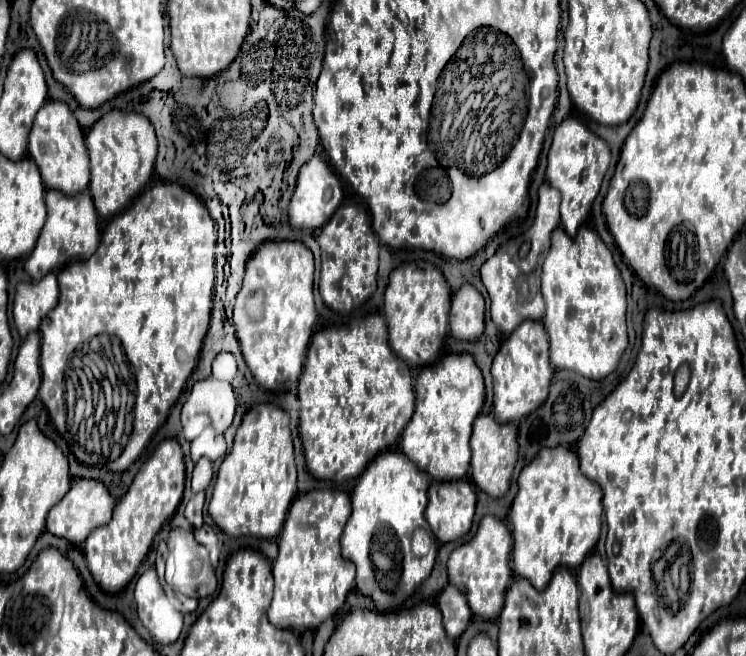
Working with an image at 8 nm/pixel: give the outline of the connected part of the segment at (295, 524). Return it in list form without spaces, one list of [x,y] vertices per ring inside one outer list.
[[[314,489],[292,501],[278,537],[278,557],[272,565],[274,599],[268,619],[274,625],[294,631],[316,629],[344,607],[356,577],[356,567],[340,553],[340,533],[350,511],[350,497],[336,489]]]

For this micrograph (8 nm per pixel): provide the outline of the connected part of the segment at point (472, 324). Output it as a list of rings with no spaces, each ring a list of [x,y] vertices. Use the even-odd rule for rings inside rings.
[[[464,283],[454,295],[452,295],[452,309],[450,309],[450,331],[456,339],[474,341],[484,331],[484,311],[486,301],[480,295],[480,291]]]

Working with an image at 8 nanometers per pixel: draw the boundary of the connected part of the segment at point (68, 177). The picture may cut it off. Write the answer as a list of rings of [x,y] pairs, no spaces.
[[[48,99],[36,113],[34,125],[30,129],[28,155],[36,161],[42,181],[50,189],[60,189],[62,193],[80,193],[88,187],[90,181],[90,161],[84,145],[84,133],[72,115],[70,107],[64,101]]]

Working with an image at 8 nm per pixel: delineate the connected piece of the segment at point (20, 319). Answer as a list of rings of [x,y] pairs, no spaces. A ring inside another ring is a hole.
[[[46,273],[36,283],[20,283],[16,287],[14,297],[14,323],[22,337],[30,331],[36,331],[42,317],[56,305],[58,301],[58,281],[54,273]]]

